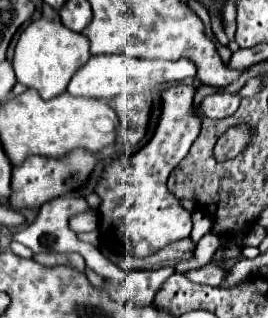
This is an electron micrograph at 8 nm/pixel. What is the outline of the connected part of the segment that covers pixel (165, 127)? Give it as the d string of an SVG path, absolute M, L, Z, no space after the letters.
M172 85L160 91L162 109L160 119L150 141L136 153L114 159L104 167L96 183L96 193L102 199L100 215L100 241L102 247L132 257L148 257L172 241L190 237L192 213L168 191L166 181L170 171L188 155L190 145L200 133L200 117L194 107L192 85Z

